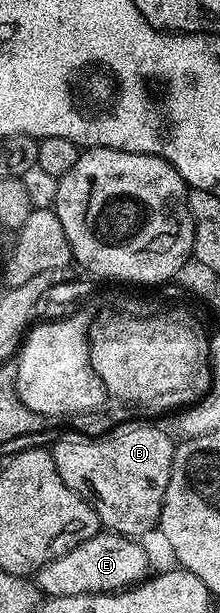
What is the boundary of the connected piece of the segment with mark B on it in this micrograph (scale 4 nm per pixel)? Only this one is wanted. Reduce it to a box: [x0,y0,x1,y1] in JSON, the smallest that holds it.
[52,423,175,537]

